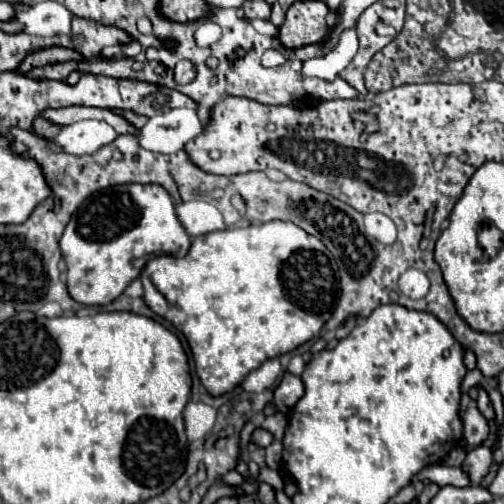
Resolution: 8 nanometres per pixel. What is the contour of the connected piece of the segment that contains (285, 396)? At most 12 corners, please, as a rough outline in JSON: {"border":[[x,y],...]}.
{"border":[[285,372],[275,406],[289,414],[305,392],[299,376]]}

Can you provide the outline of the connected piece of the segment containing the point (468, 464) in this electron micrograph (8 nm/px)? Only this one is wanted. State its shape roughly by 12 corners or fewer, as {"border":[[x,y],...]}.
{"border":[[477,446],[467,452],[461,468],[473,484],[489,472],[493,450]]}

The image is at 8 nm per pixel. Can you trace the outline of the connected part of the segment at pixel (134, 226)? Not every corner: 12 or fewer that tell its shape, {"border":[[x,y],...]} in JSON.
{"border":[[159,184],[91,194],[61,254],[67,290],[111,304],[191,238]]}

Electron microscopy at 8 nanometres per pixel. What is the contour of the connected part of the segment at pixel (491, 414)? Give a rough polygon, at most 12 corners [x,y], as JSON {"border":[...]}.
{"border":[[478,387],[476,405],[487,420],[496,415],[484,388]]}

